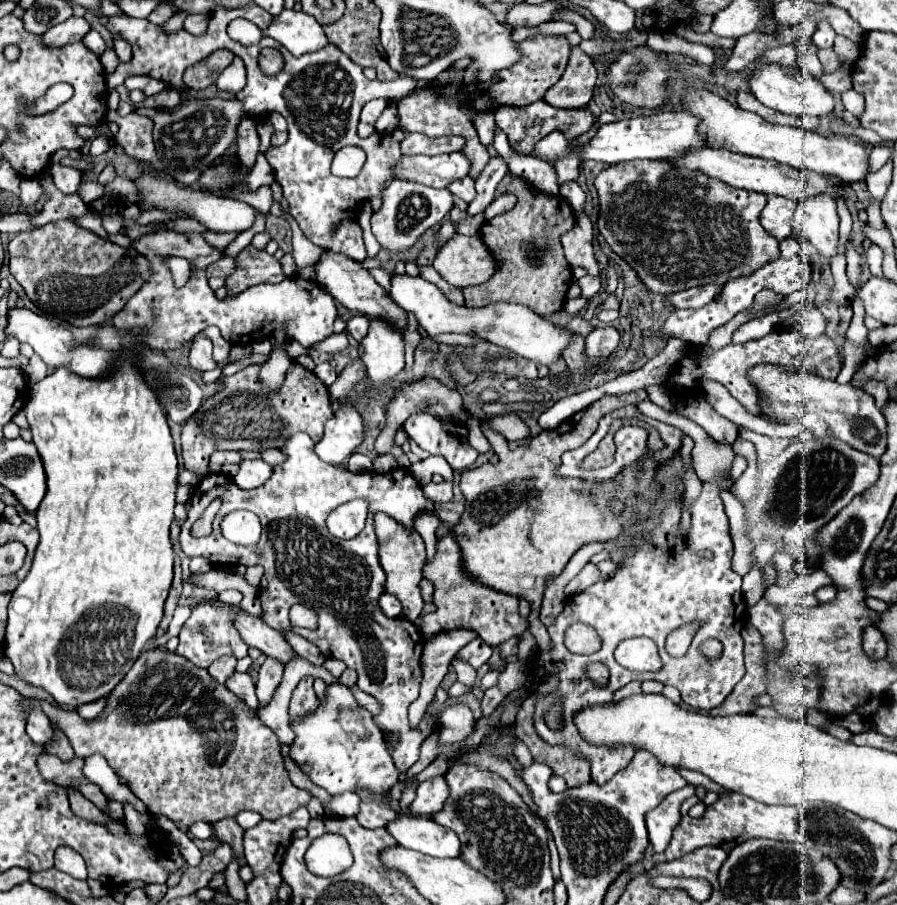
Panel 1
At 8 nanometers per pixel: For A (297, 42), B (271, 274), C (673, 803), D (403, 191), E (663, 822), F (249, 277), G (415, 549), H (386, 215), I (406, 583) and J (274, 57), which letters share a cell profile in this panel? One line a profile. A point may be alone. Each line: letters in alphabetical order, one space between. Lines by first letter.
A
B F
C E
D H
G I
J

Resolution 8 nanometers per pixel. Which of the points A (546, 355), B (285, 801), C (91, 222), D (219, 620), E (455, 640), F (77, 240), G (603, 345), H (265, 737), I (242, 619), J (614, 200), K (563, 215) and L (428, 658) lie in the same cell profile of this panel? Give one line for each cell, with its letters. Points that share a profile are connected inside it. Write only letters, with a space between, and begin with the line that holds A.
A
B H
C
D
E L
F
G
I
J
K

